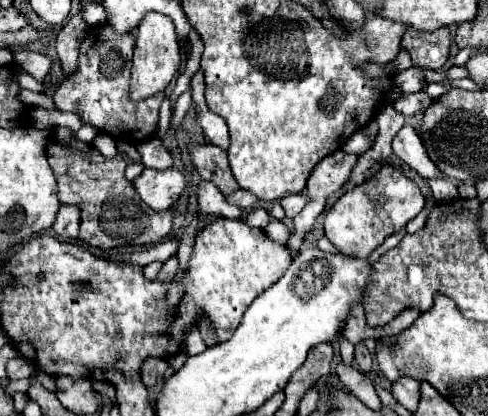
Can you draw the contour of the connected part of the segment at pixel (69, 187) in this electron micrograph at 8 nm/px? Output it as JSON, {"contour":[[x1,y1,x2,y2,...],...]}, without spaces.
{"contour":[[60,128,60,132,52,132,52,136,48,138,48,162,50,168,56,176,58,182,58,200,64,206,78,206,80,208,80,240,86,242,92,248,100,248,100,250,110,250,116,246,124,246,124,244,156,244,162,242,172,228,172,210,164,210,164,212,154,212,152,208,148,208,140,196,136,194,136,190,132,188,132,182,128,182,124,178,124,168,126,168,126,160,122,156,116,158,104,158,100,152,96,150,88,150,88,152,80,152,78,150,78,142,72,138,72,130,70,128]]}

